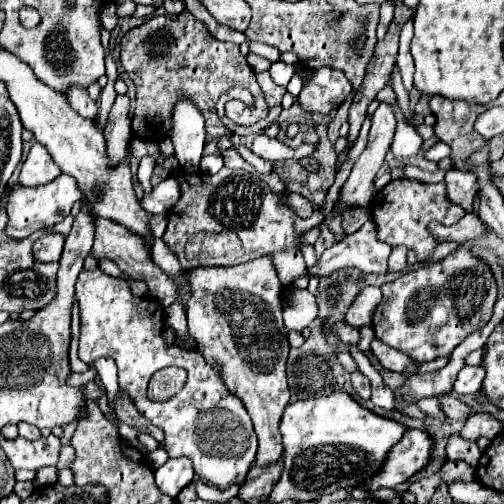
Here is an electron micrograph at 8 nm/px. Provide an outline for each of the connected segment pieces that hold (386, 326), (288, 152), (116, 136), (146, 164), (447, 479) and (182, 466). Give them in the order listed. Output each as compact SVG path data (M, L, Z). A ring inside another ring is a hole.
M460 246L432 266L424 266L402 274L394 282L382 284L382 302L372 320L376 338L410 354L418 362L450 356L468 334L480 330L490 320L496 292L490 268L470 250Z
M258 136L252 144L252 152L264 160L270 162L278 162L278 160L288 160L288 158L300 159L310 156L316 149L312 144L303 144L300 150L292 150L288 148L284 142L280 142L278 138L268 138L268 136Z
M116 96L112 110L108 114L108 124L104 128L104 136L106 136L106 144L108 144L108 154L110 154L110 162L116 164L126 156L126 148L128 148L128 140L132 140L132 130L130 130L130 118L128 118L128 110L130 110L130 102L128 96Z
M142 158L140 166L138 166L138 180L140 180L140 186L142 186L144 194L152 192L152 184L150 184L152 170L154 170L154 158Z
M446 460L444 466L440 468L438 476L440 476L440 480L444 484L452 484L452 482L472 482L472 480L476 480L476 470L470 464L466 464L466 462Z
M170 458L164 466L156 470L156 486L172 498L176 498L178 492L192 482L192 478L194 470L188 458Z

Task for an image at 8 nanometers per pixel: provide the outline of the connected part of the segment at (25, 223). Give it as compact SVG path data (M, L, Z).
M62 174L58 176L54 182L48 182L44 186L36 186L36 188L14 188L10 194L10 202L6 206L8 212L8 226L6 232L8 236L20 240L30 236L36 230L42 230L46 226L58 224L62 222L68 214L74 202L78 202L84 194L80 192L80 186L76 186L76 180L72 180L72 176Z

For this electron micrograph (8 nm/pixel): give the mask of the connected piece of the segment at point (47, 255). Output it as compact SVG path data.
M48 234L36 240L34 244L34 258L38 262L58 262L64 246L64 236L62 234Z

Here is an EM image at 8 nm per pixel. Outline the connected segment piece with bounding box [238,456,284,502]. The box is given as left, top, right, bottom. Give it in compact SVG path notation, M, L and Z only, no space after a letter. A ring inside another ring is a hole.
M280 456L280 464L272 464L272 468L250 468L246 482L240 486L240 498L246 502L250 498L266 498L274 484L280 480L284 468L284 456Z

